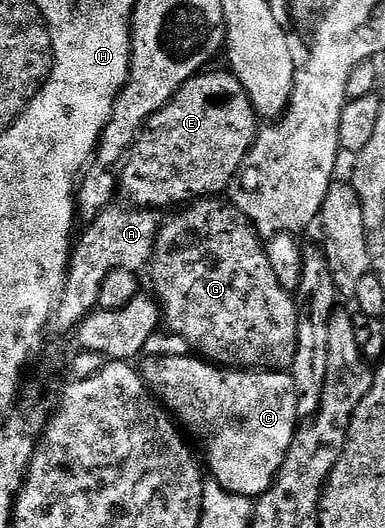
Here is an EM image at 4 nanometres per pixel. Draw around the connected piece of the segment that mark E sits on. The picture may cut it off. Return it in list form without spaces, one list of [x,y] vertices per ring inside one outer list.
[[[221,68],[216,70],[213,74],[209,72],[201,72],[181,86],[180,91],[166,103],[164,107],[151,118],[140,135],[136,137],[136,143],[131,146],[128,153],[118,170],[118,194],[129,207],[139,208],[142,210],[151,210],[153,212],[161,212],[167,208],[171,202],[180,202],[179,204],[188,204],[193,200],[204,200],[209,196],[220,196],[220,193],[227,191],[231,187],[232,179],[236,177],[237,172],[240,170],[240,165],[246,160],[246,156],[250,152],[250,148],[256,142],[256,135],[258,133],[258,119],[256,117],[256,110],[250,104],[250,100],[246,96],[242,84],[235,76],[227,69]]]

